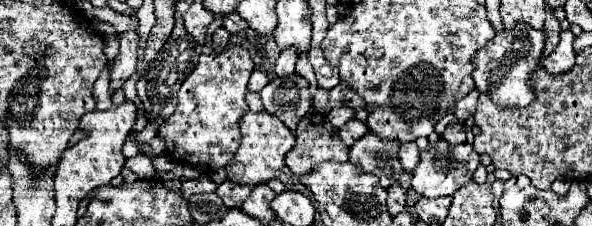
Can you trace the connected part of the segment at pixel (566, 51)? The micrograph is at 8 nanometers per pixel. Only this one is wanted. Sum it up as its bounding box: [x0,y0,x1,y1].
[542,30,574,76]

